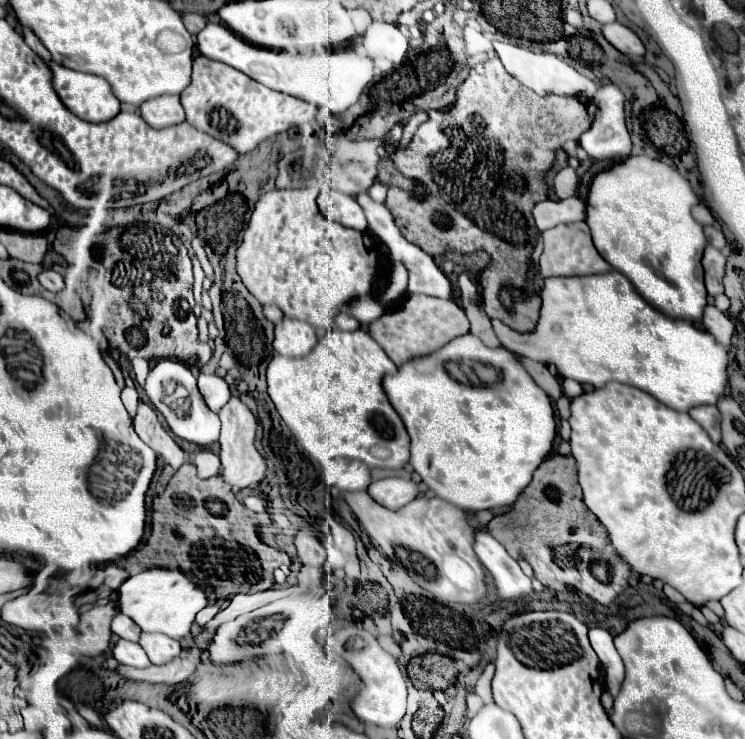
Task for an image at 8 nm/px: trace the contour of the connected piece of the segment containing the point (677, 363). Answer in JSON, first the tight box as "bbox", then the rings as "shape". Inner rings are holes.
{"bbox":[495,270,727,412],"shape":[[[617,270],[593,276],[545,278],[539,322],[533,334],[519,334],[501,322],[495,324],[495,332],[507,350],[543,364],[553,364],[561,378],[571,378],[581,384],[587,382],[595,388],[601,388],[611,380],[621,384],[629,382],[677,412],[687,412],[701,404],[715,404],[715,398],[719,398],[727,386],[727,350],[705,330],[683,320],[671,320],[655,310]]]}

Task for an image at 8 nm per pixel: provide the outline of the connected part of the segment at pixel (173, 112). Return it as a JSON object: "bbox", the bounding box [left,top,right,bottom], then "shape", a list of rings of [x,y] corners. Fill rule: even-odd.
{"bbox":[141,94,185,128],"shape":[[[169,94],[145,100],[141,104],[141,116],[153,128],[167,128],[185,120],[179,96],[169,96]]]}

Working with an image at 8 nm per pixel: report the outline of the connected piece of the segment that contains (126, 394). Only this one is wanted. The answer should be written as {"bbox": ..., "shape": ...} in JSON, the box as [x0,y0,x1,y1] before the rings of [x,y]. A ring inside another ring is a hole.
{"bbox":[121,388,137,418],"shape":[[[125,388],[121,392],[121,400],[123,400],[129,416],[135,418],[135,410],[137,410],[137,390],[135,388]]]}

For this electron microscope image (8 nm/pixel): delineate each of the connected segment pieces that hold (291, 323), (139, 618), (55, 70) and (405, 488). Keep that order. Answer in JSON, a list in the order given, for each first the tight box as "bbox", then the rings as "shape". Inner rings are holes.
[{"bbox":[273,318,317,356],"shape":[[[283,318],[279,324],[275,324],[275,338],[273,348],[283,356],[307,356],[311,348],[317,344],[317,334],[311,324],[301,320]]]},{"bbox":[119,568,207,640],"shape":[[[149,568],[127,578],[119,588],[119,610],[129,616],[143,632],[161,632],[173,640],[189,634],[199,610],[207,606],[205,592],[195,586],[183,572],[167,568]]]},{"bbox":[23,28,121,122],"shape":[[[29,28],[23,32],[23,38],[25,38],[27,46],[29,46],[39,58],[43,58],[43,60],[47,62],[47,66],[51,68],[51,76],[53,76],[53,78],[51,78],[51,84],[53,84],[57,96],[61,98],[61,102],[63,102],[73,114],[77,114],[79,118],[83,118],[83,120],[87,120],[87,122],[107,122],[107,120],[111,120],[115,114],[119,114],[119,106],[121,106],[121,104],[119,104],[119,100],[113,96],[109,84],[107,84],[101,76],[77,72],[77,70],[71,70],[71,68],[65,68],[65,66],[53,62],[53,60],[51,60],[51,54],[43,48],[43,44],[39,44],[39,38],[37,38]]]},{"bbox":[369,478,419,510],"shape":[[[383,478],[383,480],[375,480],[369,490],[371,498],[389,508],[389,510],[399,510],[405,504],[409,504],[411,500],[417,498],[419,488],[413,480],[405,480],[405,478]]]}]

